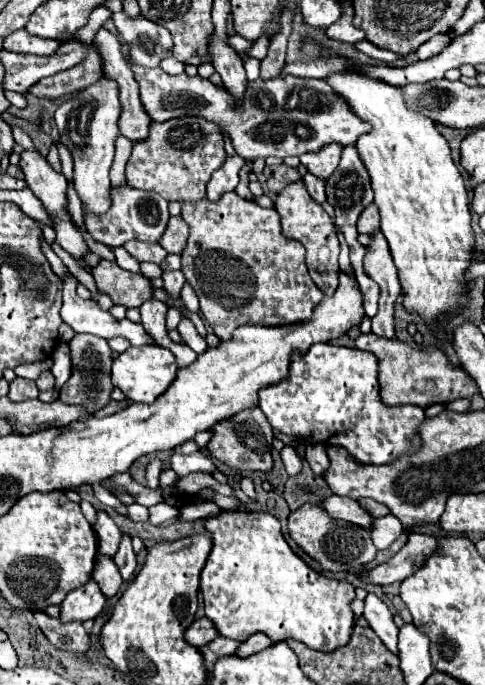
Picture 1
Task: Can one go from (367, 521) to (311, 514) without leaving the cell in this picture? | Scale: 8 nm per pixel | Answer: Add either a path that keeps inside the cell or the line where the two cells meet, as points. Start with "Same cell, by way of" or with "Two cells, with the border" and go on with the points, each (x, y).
Two cells, with the border (321, 505), (330, 517), (366, 528), (370, 532)

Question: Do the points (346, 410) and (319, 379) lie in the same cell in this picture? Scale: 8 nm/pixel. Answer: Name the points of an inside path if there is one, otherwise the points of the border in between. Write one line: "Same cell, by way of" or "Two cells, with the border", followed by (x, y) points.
Same cell, by way of (337, 416)

